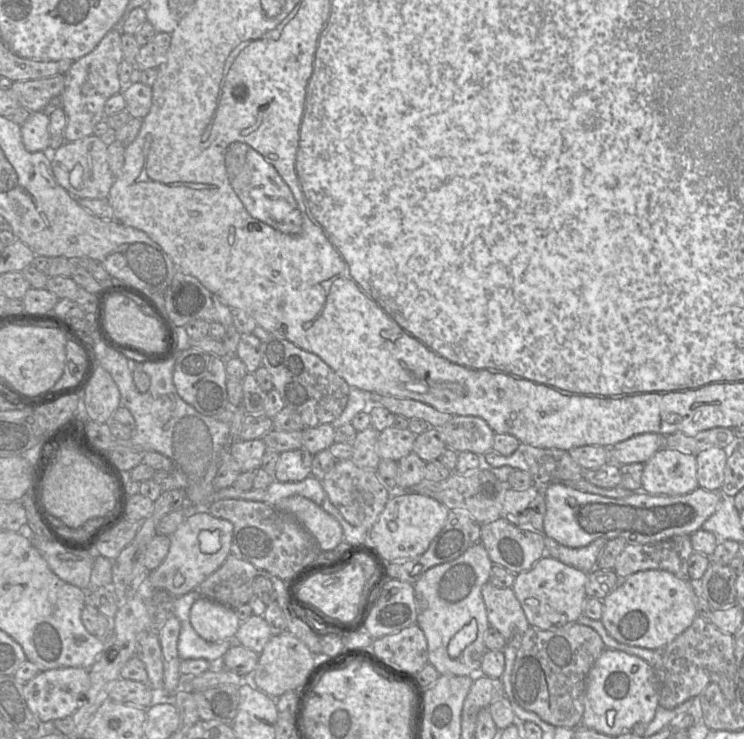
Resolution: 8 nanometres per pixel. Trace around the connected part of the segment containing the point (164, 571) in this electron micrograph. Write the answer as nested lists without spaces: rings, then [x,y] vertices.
[[[207,508],[189,511],[186,519],[170,535],[167,556],[148,578],[156,588],[167,590],[176,597],[194,590],[202,581],[215,572],[231,553],[233,524],[212,516]]]

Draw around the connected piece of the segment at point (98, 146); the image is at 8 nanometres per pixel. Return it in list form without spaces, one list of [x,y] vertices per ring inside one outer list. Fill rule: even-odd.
[[[95,135],[84,137],[74,142],[66,141],[55,152],[51,152],[51,166],[57,182],[76,199],[107,199],[114,183],[114,176],[108,164],[108,139]]]

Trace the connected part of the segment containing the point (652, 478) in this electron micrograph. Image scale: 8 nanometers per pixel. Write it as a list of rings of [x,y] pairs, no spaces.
[[[661,448],[644,463],[642,491],[651,495],[684,495],[699,486],[696,455]]]

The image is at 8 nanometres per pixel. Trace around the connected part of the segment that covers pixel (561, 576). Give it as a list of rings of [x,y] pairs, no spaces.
[[[546,554],[530,570],[516,574],[511,588],[530,627],[558,630],[577,622],[583,614],[583,605],[587,599],[585,590],[587,574]]]

